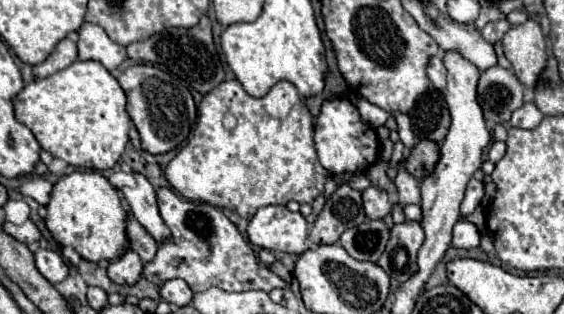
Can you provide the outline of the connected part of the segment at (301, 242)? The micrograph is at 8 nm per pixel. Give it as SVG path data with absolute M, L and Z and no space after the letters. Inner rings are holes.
M262 207L256 211L256 215L250 219L246 235L252 245L270 249L270 251L282 251L282 253L294 253L300 255L306 249L312 247L308 241L308 225L306 219L300 213L292 213L286 207Z

